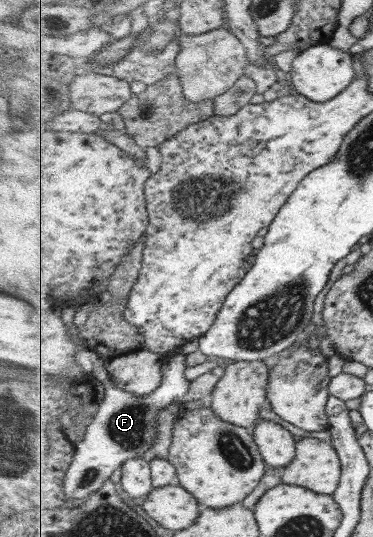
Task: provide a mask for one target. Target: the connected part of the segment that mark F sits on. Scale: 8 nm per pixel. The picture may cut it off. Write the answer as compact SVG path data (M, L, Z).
M178 354L173 358L165 359L162 367L162 384L152 390L150 394L134 394L114 384L112 377L104 383L106 385L106 399L99 404L97 414L92 423L86 427L82 441L77 442L77 453L66 473L64 483L64 495L69 501L86 501L88 495L97 492L100 487L112 477L114 471L121 469L130 459L144 457L148 453L156 439L158 439L158 411L168 409L174 401L179 402L178 418L184 418L190 411L198 411L209 405L212 392L199 400L180 402L190 393L190 380L186 378L184 355Z

